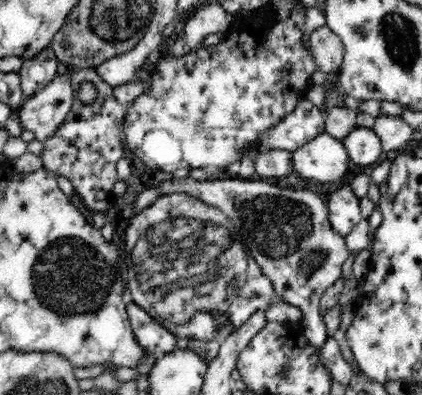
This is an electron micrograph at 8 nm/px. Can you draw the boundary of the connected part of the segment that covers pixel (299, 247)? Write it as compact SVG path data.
M177 174L153 187L161 195L184 193L194 196L205 204L218 208L229 220L232 220L243 247L248 255L259 263L263 273L271 279L275 291L283 297L284 302L293 304L301 310L305 337L308 338L311 346L318 349L329 337L324 320L319 315L319 300L325 290L339 280L341 266L345 264L350 254L344 237L336 233L331 226L328 219L328 206L319 194L311 190L289 190L275 184L277 183L266 179L253 181L249 178L197 181L188 175Z

